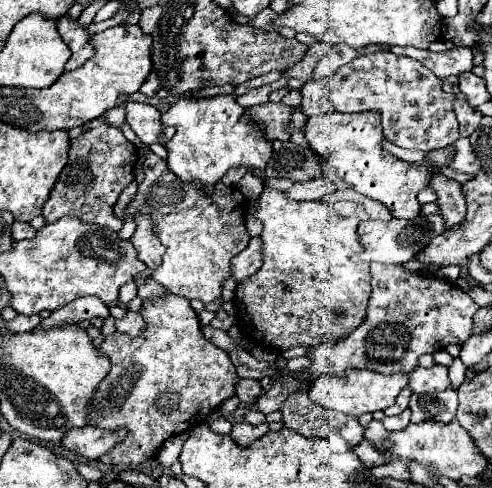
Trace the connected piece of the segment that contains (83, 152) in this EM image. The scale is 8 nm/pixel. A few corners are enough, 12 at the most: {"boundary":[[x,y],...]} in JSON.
{"boundary":[[91,120],[69,130],[69,162],[43,218],[71,214],[115,232],[135,180],[135,146]]}

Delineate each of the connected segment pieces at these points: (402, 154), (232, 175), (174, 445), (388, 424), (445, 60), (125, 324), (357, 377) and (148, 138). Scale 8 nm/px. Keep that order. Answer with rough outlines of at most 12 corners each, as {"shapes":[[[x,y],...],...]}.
{"shapes":[[[387,139],[382,145],[391,154],[408,162],[426,158],[422,151],[402,149]],[[231,168],[222,178],[226,186],[236,186],[246,168]],[[187,432],[167,438],[159,450],[163,466],[179,460]],[[411,410],[393,418],[383,418],[383,426],[389,432],[403,430],[409,424]],[[413,46],[389,48],[419,60],[435,76],[459,76],[473,68],[473,52],[455,46],[429,52]],[[139,312],[117,320],[117,330],[139,336],[145,322]],[[349,370],[313,380],[309,398],[359,418],[395,404],[405,374]],[[127,102],[127,124],[145,146],[167,144],[175,128],[151,104]]]}

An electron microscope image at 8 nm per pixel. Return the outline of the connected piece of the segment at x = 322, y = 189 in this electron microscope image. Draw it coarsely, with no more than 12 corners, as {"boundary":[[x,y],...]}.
{"boundary":[[329,178],[293,184],[285,196],[297,202],[335,192]]}

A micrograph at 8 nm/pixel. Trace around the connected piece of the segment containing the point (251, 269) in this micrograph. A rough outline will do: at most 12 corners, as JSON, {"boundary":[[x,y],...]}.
{"boundary":[[255,236],[233,260],[233,280],[247,280],[263,264]]}

